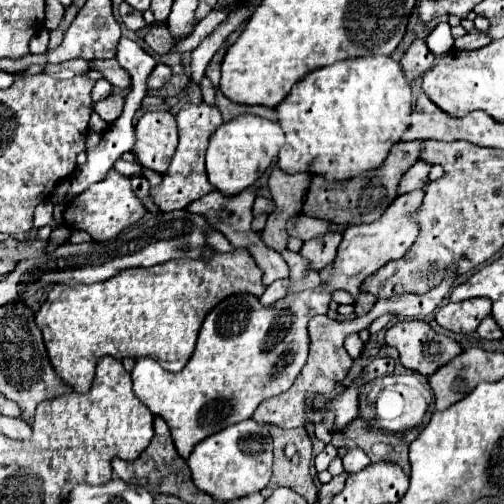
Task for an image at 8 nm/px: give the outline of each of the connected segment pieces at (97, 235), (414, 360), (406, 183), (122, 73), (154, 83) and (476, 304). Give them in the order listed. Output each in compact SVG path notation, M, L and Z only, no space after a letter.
M114 168L106 174L104 180L96 182L94 186L90 186L88 190L84 190L80 196L76 196L64 212L64 220L66 226L70 230L84 230L92 236L92 240L102 242L102 240L110 240L114 236L118 236L122 230L126 230L128 226L136 224L142 216L146 214L146 208L142 206L142 202L134 196L132 188L130 188L130 178L118 174Z
M402 320L398 324L394 324L392 328L386 330L386 344L394 346L400 352L400 362L424 376L432 376L438 368L442 368L444 364L448 364L452 358L456 358L462 348L458 342L454 342L452 338L434 332L426 322L422 320Z
M416 162L400 180L400 186L398 186L398 194L406 194L406 192L412 192L412 190L418 190L422 188L426 182L428 182L428 172L430 172L430 164L426 162Z
M116 58L92 62L92 64L94 64L94 68L96 68L98 72L102 72L102 76L104 76L112 86L116 86L116 88L120 88L120 90L130 88L130 84L132 84L130 74L128 74L120 64L116 64L114 60L116 60Z
M158 64L158 66L152 70L150 78L148 78L148 90L158 90L158 88L162 88L170 78L172 78L170 66Z
M470 298L458 304L446 304L438 310L438 324L450 332L474 332L484 316L490 316L490 298Z

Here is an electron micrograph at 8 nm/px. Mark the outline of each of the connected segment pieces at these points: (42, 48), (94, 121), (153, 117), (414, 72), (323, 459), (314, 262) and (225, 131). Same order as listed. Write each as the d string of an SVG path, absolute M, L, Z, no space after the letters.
M50 30L38 32L38 34L30 40L30 52L32 52L32 54L44 54L44 52L48 50L48 40L50 40Z
M94 111L92 112L90 121L89 121L90 133L101 134L101 133L105 132L106 130L108 130L109 127L110 127L110 124L108 124L107 122L104 122L104 120L102 120L100 118L100 116L98 116L98 114L96 114L96 112L94 112Z
M152 110L138 120L132 154L144 168L164 174L176 152L176 146L176 118L168 110Z
M414 40L412 46L408 48L408 52L404 54L404 58L400 60L400 66L404 70L404 76L408 76L408 82L412 82L420 74L424 74L434 64L434 60L436 60L436 56L428 50L426 42Z
M328 444L328 446L326 446L326 448L324 448L316 458L314 458L316 472L324 472L336 456L338 456L338 448L336 448L336 446L332 446L332 444Z
M328 232L324 236L304 242L300 248L300 254L308 260L308 270L320 272L322 268L330 266L336 258L336 250L338 250L340 240L342 240L340 232Z
M244 114L230 122L224 122L216 134L210 138L210 146L206 152L206 174L214 188L218 188L224 196L240 194L248 186L252 186L278 156L284 146L284 132L280 124Z

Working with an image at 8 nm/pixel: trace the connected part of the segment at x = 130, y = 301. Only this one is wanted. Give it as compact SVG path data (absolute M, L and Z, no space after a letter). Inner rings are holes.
M238 248L234 252L222 254L214 252L210 262L204 260L172 260L164 262L152 268L130 268L122 270L118 276L106 280L106 282L96 282L96 284L80 284L74 288L68 286L54 286L46 298L46 302L40 306L36 312L36 324L42 330L46 352L50 358L50 364L58 378L72 386L74 392L84 394L92 386L94 378L94 368L96 362L104 356L112 356L116 360L124 358L144 358L150 356L160 366L168 372L178 372L180 368L186 366L190 360L194 346L196 346L196 336L198 330L206 318L206 314L220 304L224 298L232 294L254 294L262 296L264 286L262 286L262 270L256 266L254 258L246 248Z

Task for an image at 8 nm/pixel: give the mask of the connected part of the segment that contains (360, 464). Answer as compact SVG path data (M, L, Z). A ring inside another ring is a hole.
M352 448L352 450L348 450L348 452L344 454L342 462L344 462L344 470L346 470L348 474L352 474L352 472L358 472L358 470L364 470L364 468L370 464L370 458L364 454L364 450Z

